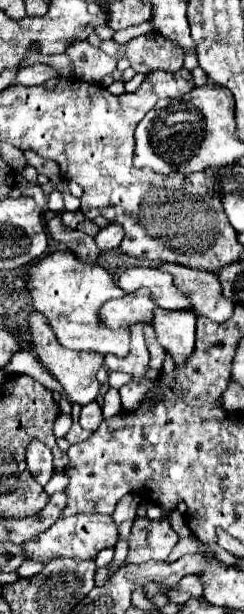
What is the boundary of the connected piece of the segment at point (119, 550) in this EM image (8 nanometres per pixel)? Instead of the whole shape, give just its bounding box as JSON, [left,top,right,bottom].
[108,541,129,568]

